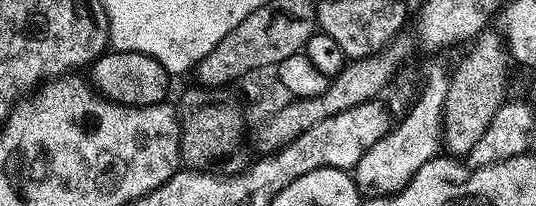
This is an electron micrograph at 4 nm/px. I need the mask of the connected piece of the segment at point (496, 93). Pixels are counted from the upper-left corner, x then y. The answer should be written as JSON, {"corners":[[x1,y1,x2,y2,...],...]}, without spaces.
{"corners":[[486,36,478,37,471,52,452,71,445,102,444,141,446,149,455,156,468,155,494,117,505,97,505,72,509,58,502,43]]}

